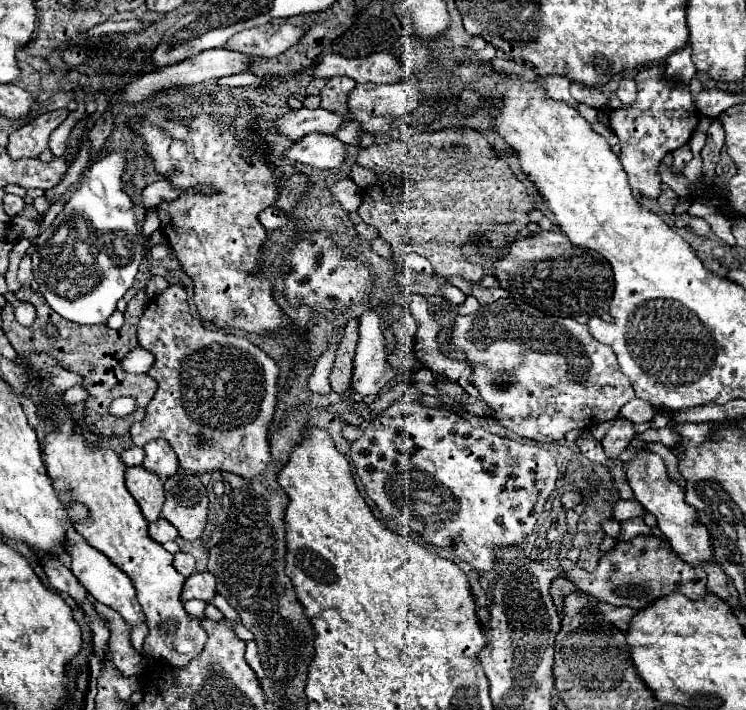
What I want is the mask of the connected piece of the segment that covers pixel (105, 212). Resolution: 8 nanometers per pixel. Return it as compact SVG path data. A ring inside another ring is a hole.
M119 152L97 160L85 172L81 188L69 196L65 210L35 240L37 248L31 258L39 292L57 314L77 324L107 324L119 298L133 286L145 254L133 202L123 192L123 168L125 158ZM101 236L105 244L99 242Z

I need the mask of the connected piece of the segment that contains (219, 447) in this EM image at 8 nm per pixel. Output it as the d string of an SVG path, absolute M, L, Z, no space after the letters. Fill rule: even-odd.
M179 284L169 286L147 306L137 326L137 342L141 348L155 354L155 364L147 374L157 380L159 388L147 406L145 418L141 422L133 422L129 430L133 444L145 446L155 438L165 438L175 450L179 466L185 470L197 474L225 470L245 480L261 476L269 462L267 426L275 408L275 380L279 372L277 364L247 338L203 328L201 320L191 316L187 292Z

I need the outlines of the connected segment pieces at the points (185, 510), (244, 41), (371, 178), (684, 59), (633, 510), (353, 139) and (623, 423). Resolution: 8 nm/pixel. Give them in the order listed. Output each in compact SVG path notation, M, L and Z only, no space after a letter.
M179 470L165 480L165 506L161 516L169 520L185 540L195 540L207 526L209 500L197 474Z
M263 24L251 30L243 30L229 40L229 48L259 56L259 58L275 58L277 54L285 52L287 48L295 46L299 38L303 38L307 26L293 26L293 24Z
M353 166L351 168L351 178L359 188L367 188L371 184L375 184L375 174L363 166Z
M689 44L683 50L679 50L677 54L671 54L667 58L665 80L687 86L695 74L697 74L697 70L695 70L695 64L691 62L691 46Z
M619 500L619 502L615 504L613 512L615 512L615 520L623 522L623 520L627 520L627 518L641 516L641 514L644 514L645 509L636 500Z
M347 122L339 132L335 132L335 136L337 136L343 144L353 144L353 146L357 146L357 140L359 140L361 134L363 134L363 132L359 130L359 126L357 126L355 122Z
M615 418L613 428L605 434L605 438L601 440L601 446L607 454L609 460L619 458L619 454L631 444L635 432L633 432L633 422L625 420L625 418Z

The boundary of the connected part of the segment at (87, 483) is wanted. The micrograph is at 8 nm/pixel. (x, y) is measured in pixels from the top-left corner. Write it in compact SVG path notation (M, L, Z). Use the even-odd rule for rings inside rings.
M51 394L49 402L55 402L55 406L51 406L51 404L41 404L39 406L39 422L41 422L41 430L45 432L43 462L47 466L49 476L55 482L55 490L59 492L59 496L63 500L73 498L73 500L85 504L91 510L91 520L75 524L75 530L79 534L83 534L85 540L93 548L103 552L117 568L121 568L133 580L135 590L137 590L137 600L139 600L139 604L141 604L141 608L145 612L145 622L149 626L149 634L145 638L143 652L147 656L157 658L157 660L167 660L171 666L177 666L177 668L189 664L189 660L195 658L203 650L207 634L201 628L199 620L191 620L187 616L187 612L183 608L183 602L179 600L185 578L173 568L173 554L167 552L161 544L153 542L153 538L149 538L149 534L147 534L149 522L143 518L143 514L139 510L139 504L135 502L135 498L125 488L125 468L127 466L123 466L119 454L115 454L113 450L89 446L85 436L75 432L75 420L73 420L73 414L71 414L71 410L67 408L67 404L63 400L63 394Z

